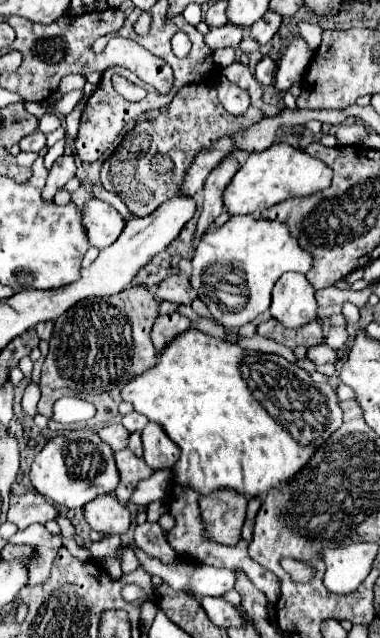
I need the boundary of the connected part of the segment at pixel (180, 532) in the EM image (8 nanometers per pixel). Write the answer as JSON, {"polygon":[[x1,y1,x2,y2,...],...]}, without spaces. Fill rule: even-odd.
{"polygon":[[173,487,167,501,169,501,169,509,171,509,171,515,175,517,177,525,167,533,167,541,169,545,179,553,179,555,189,555,191,559,199,561,199,563,205,563,205,565,213,565,213,567,227,567,227,569,233,569,233,572,242,570,249,575,249,579,253,581,253,585,263,591,267,595,267,601,269,603,275,603,279,599,279,591,281,591,281,581,279,577,275,577,273,573,269,573,267,569,261,569,255,561,253,561,248,554,247,543,241,539,235,547,227,547,227,545,219,545,219,543,213,543,209,541,205,535,203,535,203,521,199,517,199,505,197,505,197,499,199,499,199,493,193,491,193,489,179,489,179,487]]}

